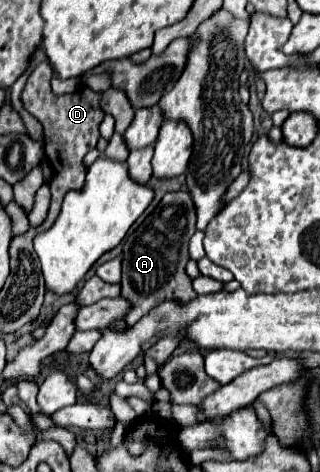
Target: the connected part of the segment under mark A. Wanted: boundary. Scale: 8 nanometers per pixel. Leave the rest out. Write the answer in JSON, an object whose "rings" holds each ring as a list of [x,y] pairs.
{"rings":[[[167,192],[163,196],[163,200],[159,202],[159,206],[155,208],[155,212],[149,216],[147,224],[143,226],[143,232],[133,232],[133,238],[127,238],[123,242],[123,252],[121,252],[121,296],[125,296],[125,300],[129,300],[131,308],[129,314],[125,316],[127,324],[135,324],[137,320],[141,320],[141,316],[145,316],[145,312],[151,312],[153,308],[157,308],[157,304],[165,302],[165,300],[181,300],[183,304],[187,300],[193,300],[197,294],[191,288],[191,280],[185,274],[185,264],[189,262],[189,254],[187,254],[187,244],[191,240],[191,236],[195,234],[195,204],[189,196],[189,192]]]}

